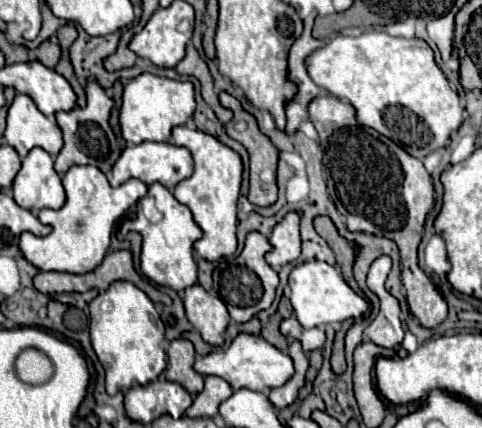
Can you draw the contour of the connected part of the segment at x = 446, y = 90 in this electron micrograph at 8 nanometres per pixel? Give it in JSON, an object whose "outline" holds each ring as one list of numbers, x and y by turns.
{"outline":[[401,19,401,37,394,38,386,32,362,32,360,36,336,36,326,42,322,48,314,50,306,58,306,68,310,78,330,94,338,98,346,98,354,110,356,118,362,126,374,128,382,136,390,138,394,144,404,148,408,154,416,158,424,158,430,152,444,148,450,134,460,128,464,122,464,108,460,104,458,92,448,84,446,76,434,62,432,48,414,36,414,25,409,19]]}

